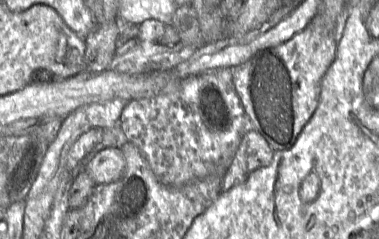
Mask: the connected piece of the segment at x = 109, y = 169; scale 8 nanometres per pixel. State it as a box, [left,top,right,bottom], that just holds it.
[85,147,126,185]

